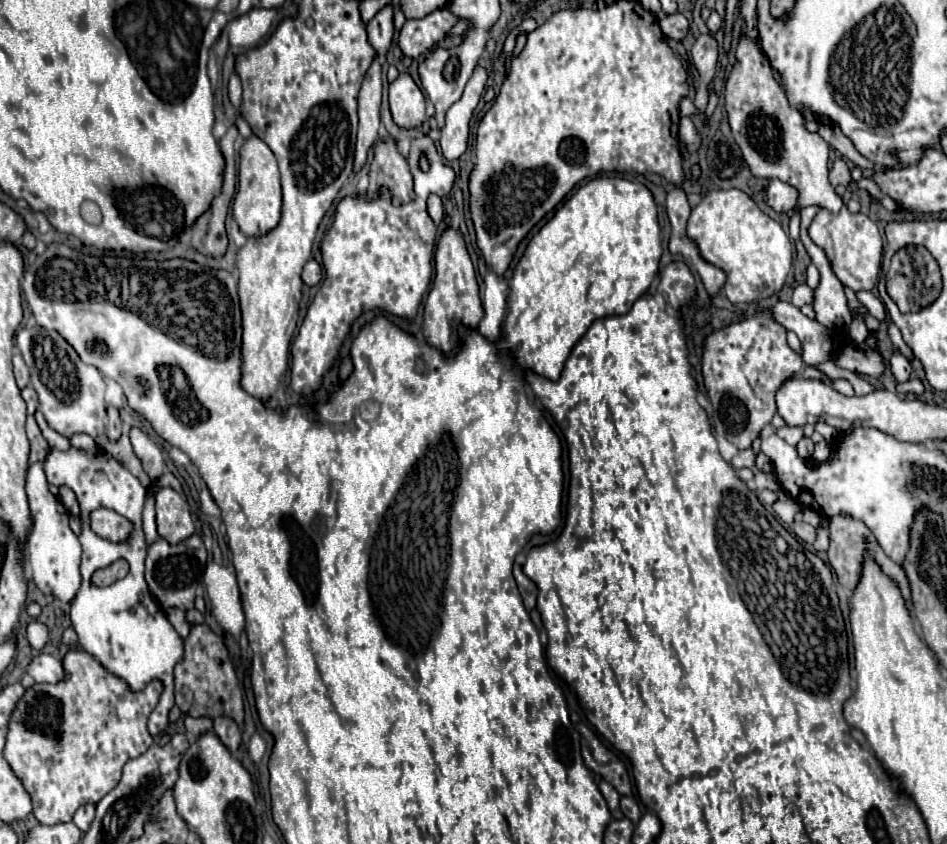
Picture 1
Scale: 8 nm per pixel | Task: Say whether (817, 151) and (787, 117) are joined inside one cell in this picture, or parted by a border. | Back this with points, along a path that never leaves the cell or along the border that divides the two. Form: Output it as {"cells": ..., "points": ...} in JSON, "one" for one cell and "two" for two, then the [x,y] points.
{"cells":"one","points":[[796,137]]}

